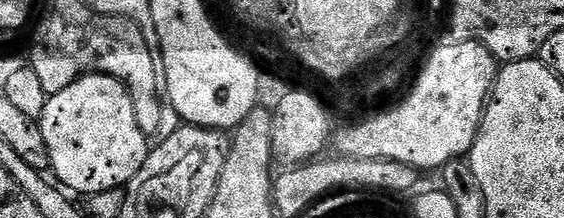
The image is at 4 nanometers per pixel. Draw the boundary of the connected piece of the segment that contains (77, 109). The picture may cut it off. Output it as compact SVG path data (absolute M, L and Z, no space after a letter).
M84 74L68 84L64 92L49 95L40 125L44 132L44 144L48 144L53 177L75 195L89 196L96 192L108 192L108 188L125 187L134 179L136 172L140 172L144 160L150 155L148 135L140 132L136 124L136 112L132 112L132 100L124 84L107 74Z

